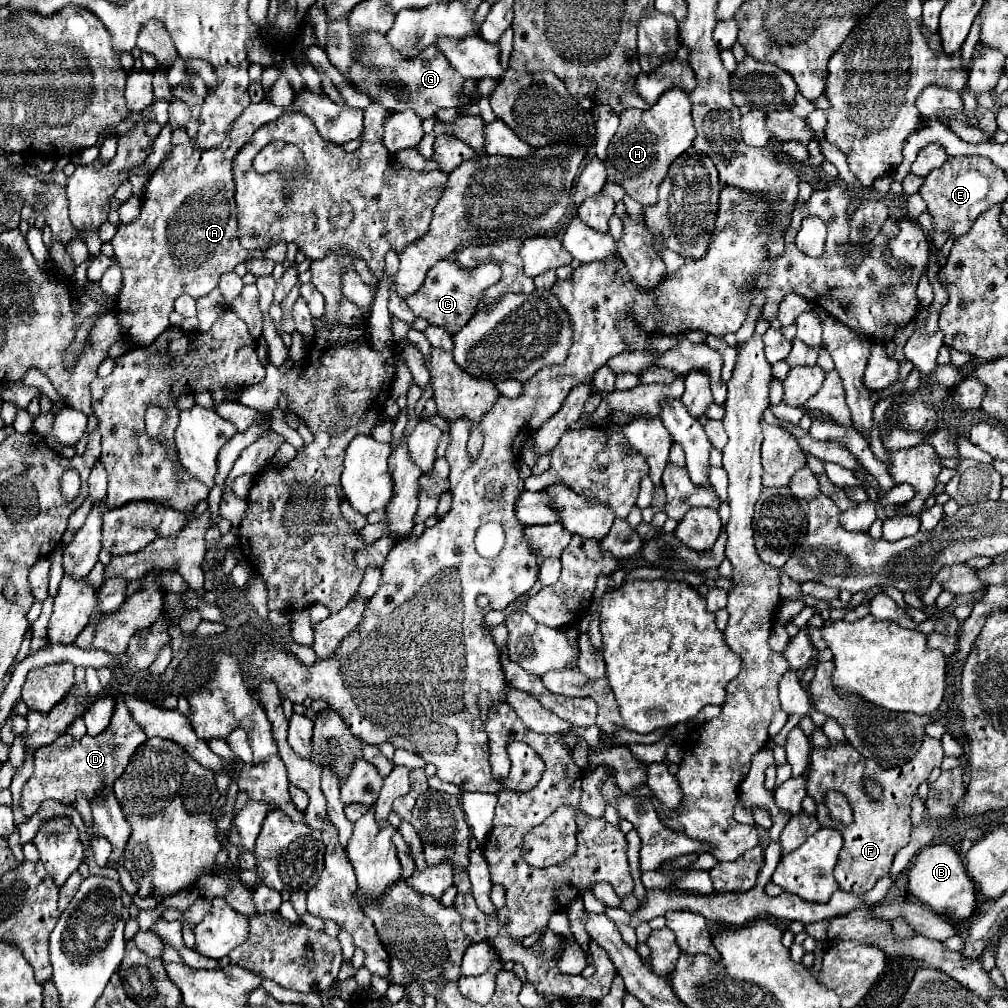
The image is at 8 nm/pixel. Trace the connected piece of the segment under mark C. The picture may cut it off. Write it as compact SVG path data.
M438 261L428 271L428 277L422 289L404 301L416 317L422 317L430 325L444 327L446 331L450 331L450 335L456 335L474 315L474 307L480 301L484 289L494 285L498 279L500 279L500 267L494 261L482 263L476 271L464 271L454 261Z

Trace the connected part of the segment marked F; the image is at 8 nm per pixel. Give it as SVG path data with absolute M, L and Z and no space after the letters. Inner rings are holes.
M924 737L924 743L920 751L916 753L914 759L904 763L902 767L896 769L878 769L874 761L868 761L866 757L860 757L852 745L830 745L828 749L812 749L810 753L810 767L806 771L808 775L808 795L814 797L816 807L818 807L818 821L822 827L834 827L842 833L844 845L838 855L838 863L834 867L834 877L840 885L842 891L848 893L866 893L870 891L876 881L884 875L888 875L892 859L898 849L902 849L910 841L910 801L920 787L930 775L930 771L942 763L944 751L940 741L932 737ZM870 777L876 781L884 791L880 799L868 797L864 789L864 779ZM828 791L840 791L846 795L852 811L854 811L854 821L852 825L842 825L834 821L828 815L828 807L824 803L824 797Z

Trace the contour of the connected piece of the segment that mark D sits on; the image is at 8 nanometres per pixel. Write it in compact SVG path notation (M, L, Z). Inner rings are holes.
M116 701L116 709L112 715L112 723L108 729L96 737L84 735L80 741L74 741L70 735L60 735L44 749L34 753L34 773L22 787L22 811L32 817L38 811L40 803L46 799L56 799L64 805L74 803L74 793L84 793L88 801L102 797L106 787L112 787L114 781L124 773L132 753L146 741L142 729L132 721L124 701Z

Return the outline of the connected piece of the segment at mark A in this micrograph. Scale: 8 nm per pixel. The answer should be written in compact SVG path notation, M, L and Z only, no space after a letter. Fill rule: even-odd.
M268 101L250 103L232 123L224 141L206 151L194 149L186 129L176 129L172 133L172 151L148 181L140 217L120 225L110 241L124 275L124 285L116 303L120 311L116 319L124 339L134 345L150 345L170 327L168 315L182 293L200 299L218 287L222 273L234 271L234 267L248 257L254 259L264 255L264 251L252 253L240 249L236 237L232 159L262 125L280 115L282 107Z

